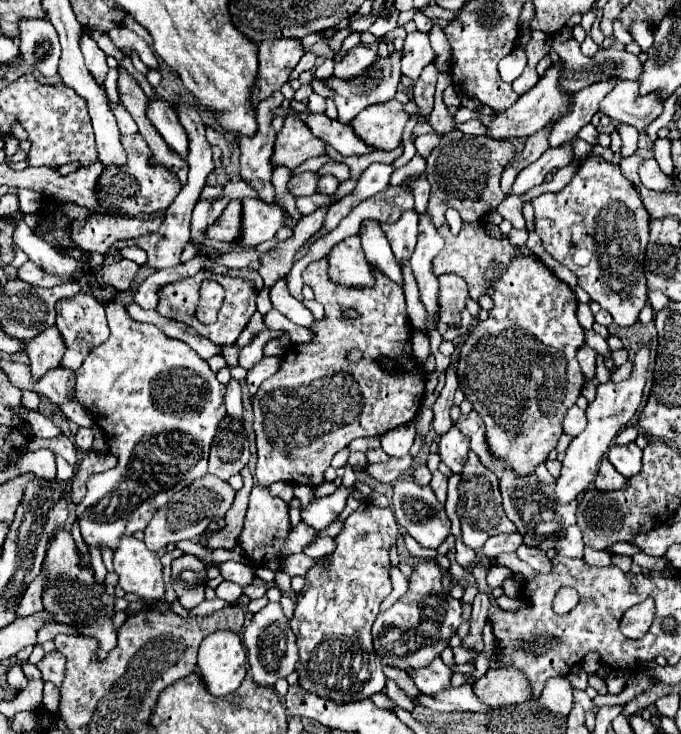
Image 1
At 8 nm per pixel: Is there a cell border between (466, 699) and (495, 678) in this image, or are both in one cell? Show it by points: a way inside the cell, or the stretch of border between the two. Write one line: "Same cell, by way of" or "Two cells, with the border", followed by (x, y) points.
Two cells, with the border (473, 685), (475, 689), (475, 694), (477, 695), (477, 698), (481, 699), (481, 702), (487, 703), (489, 706), (497, 707), (498, 709)

